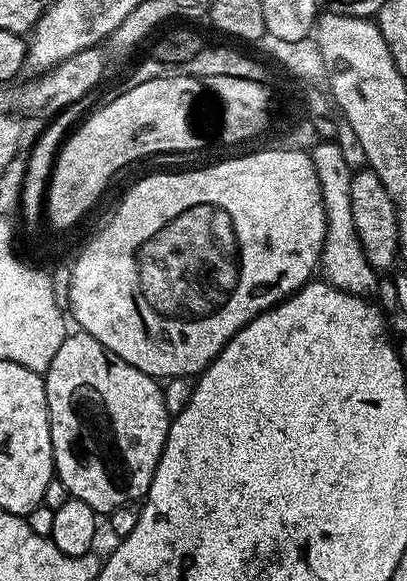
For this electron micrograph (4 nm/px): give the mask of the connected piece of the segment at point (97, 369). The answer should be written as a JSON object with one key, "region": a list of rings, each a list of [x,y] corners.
{"region":[[[76,330],[73,336],[72,333],[65,335],[62,346],[58,346],[58,354],[54,354],[54,362],[50,362],[44,376],[44,389],[54,472],[66,486],[69,497],[86,502],[86,506],[98,514],[110,513],[123,504],[143,501],[168,437],[170,417],[161,381],[112,355],[98,338]]]}

